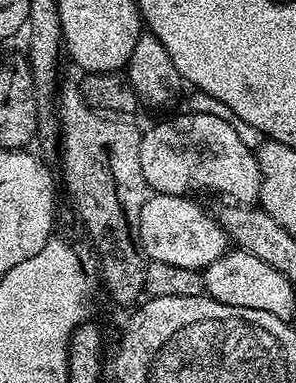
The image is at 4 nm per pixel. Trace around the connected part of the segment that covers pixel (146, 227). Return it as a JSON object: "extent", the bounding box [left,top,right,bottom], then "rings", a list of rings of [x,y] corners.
{"extent":[137,193,230,271],"rings":[[[153,193],[146,196],[143,207],[137,212],[137,239],[142,253],[149,261],[203,271],[230,248],[229,236],[225,234],[225,229],[217,221],[216,216],[212,212],[208,213],[203,206],[196,205],[193,201],[196,200],[190,199],[188,196],[176,197],[166,193]]]}

